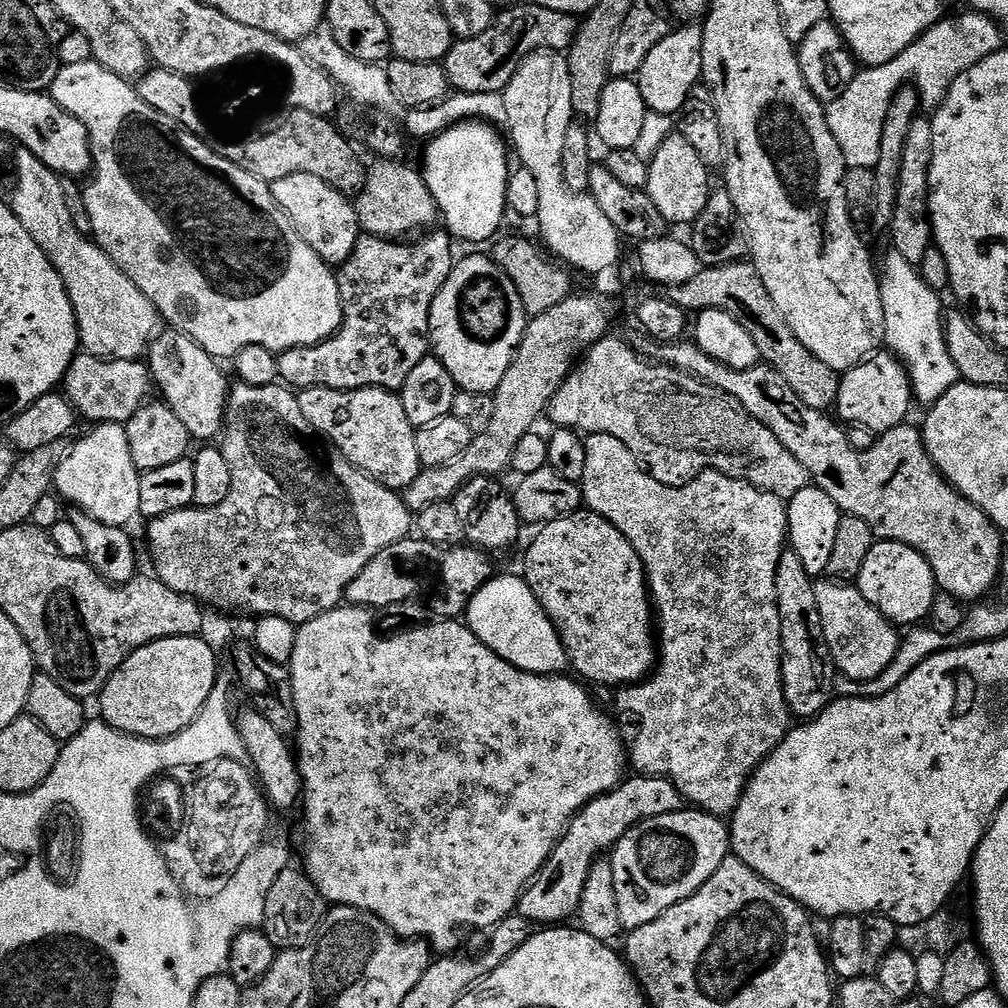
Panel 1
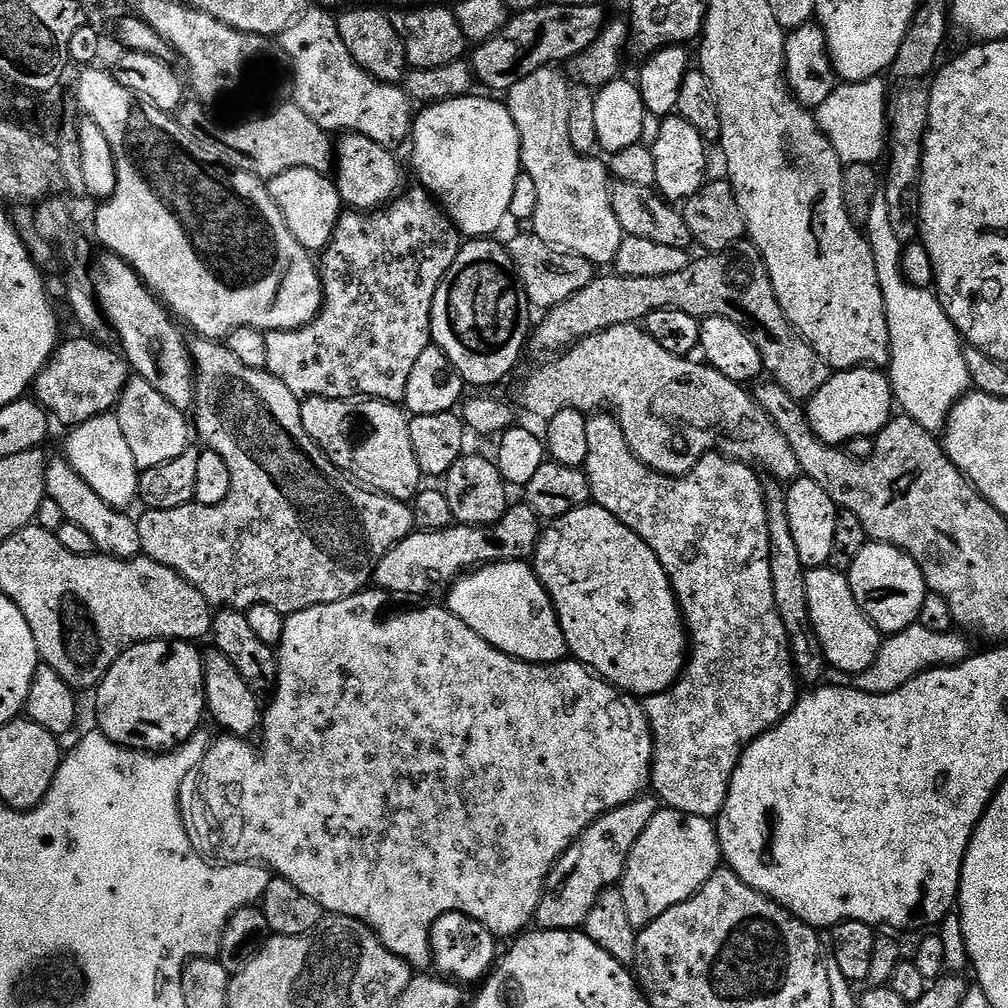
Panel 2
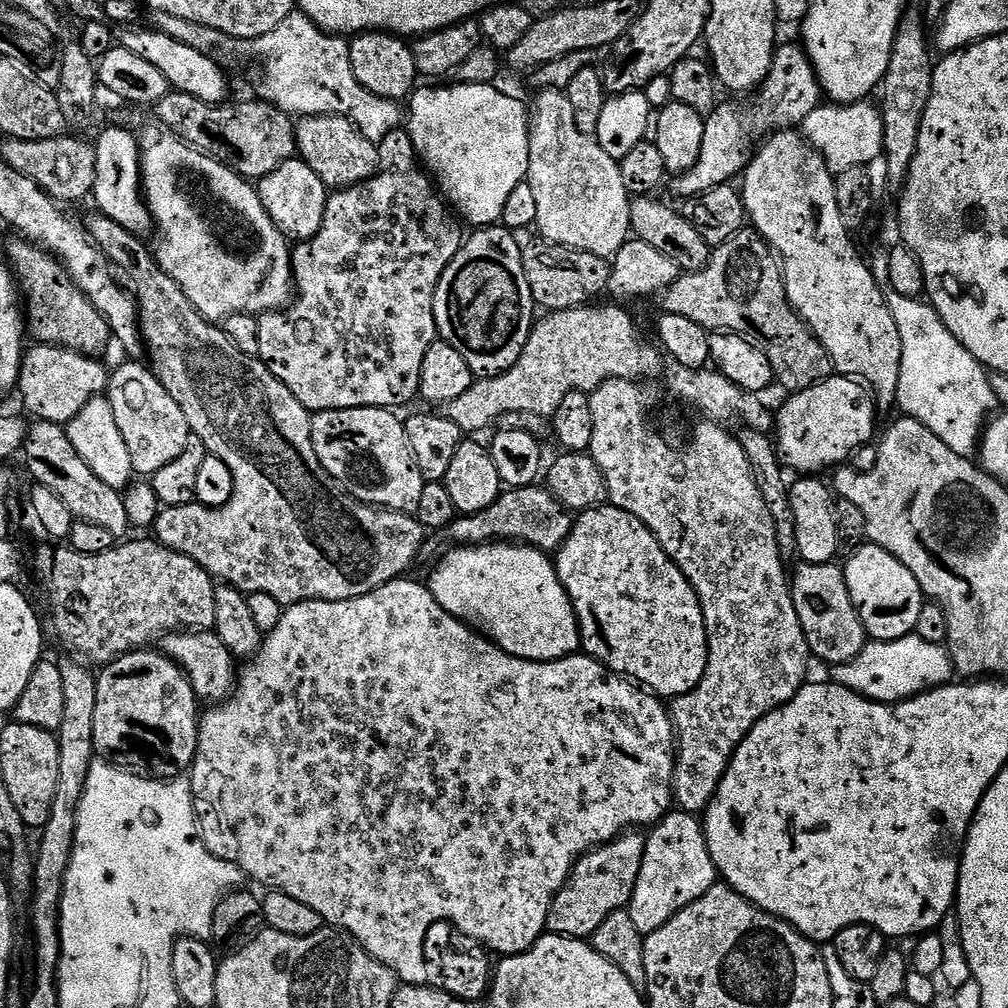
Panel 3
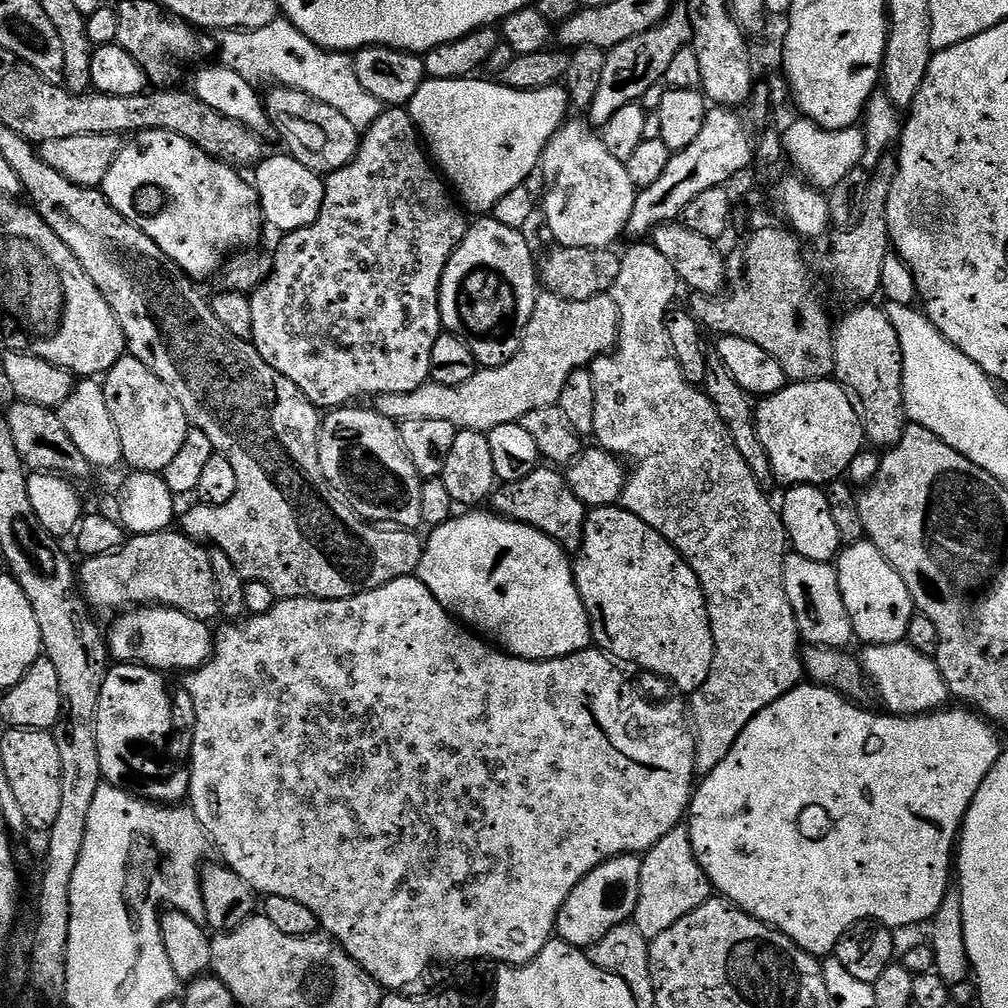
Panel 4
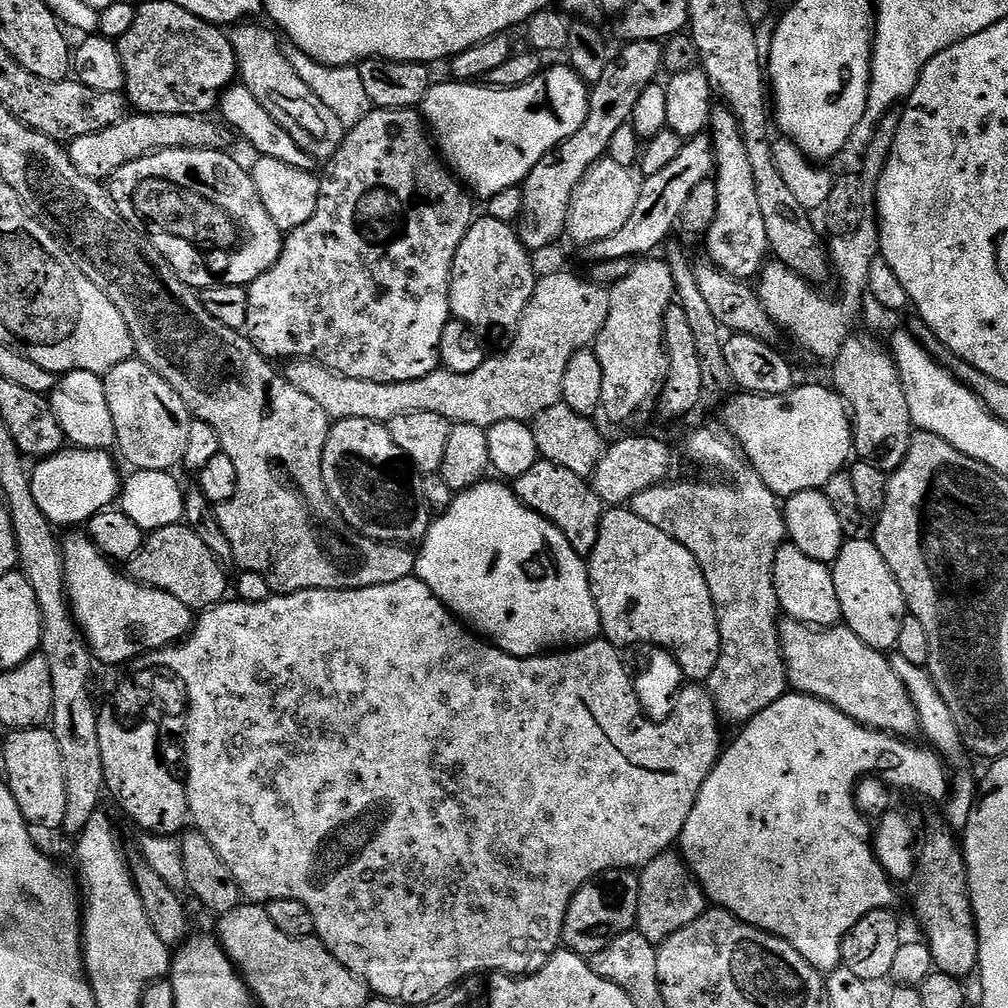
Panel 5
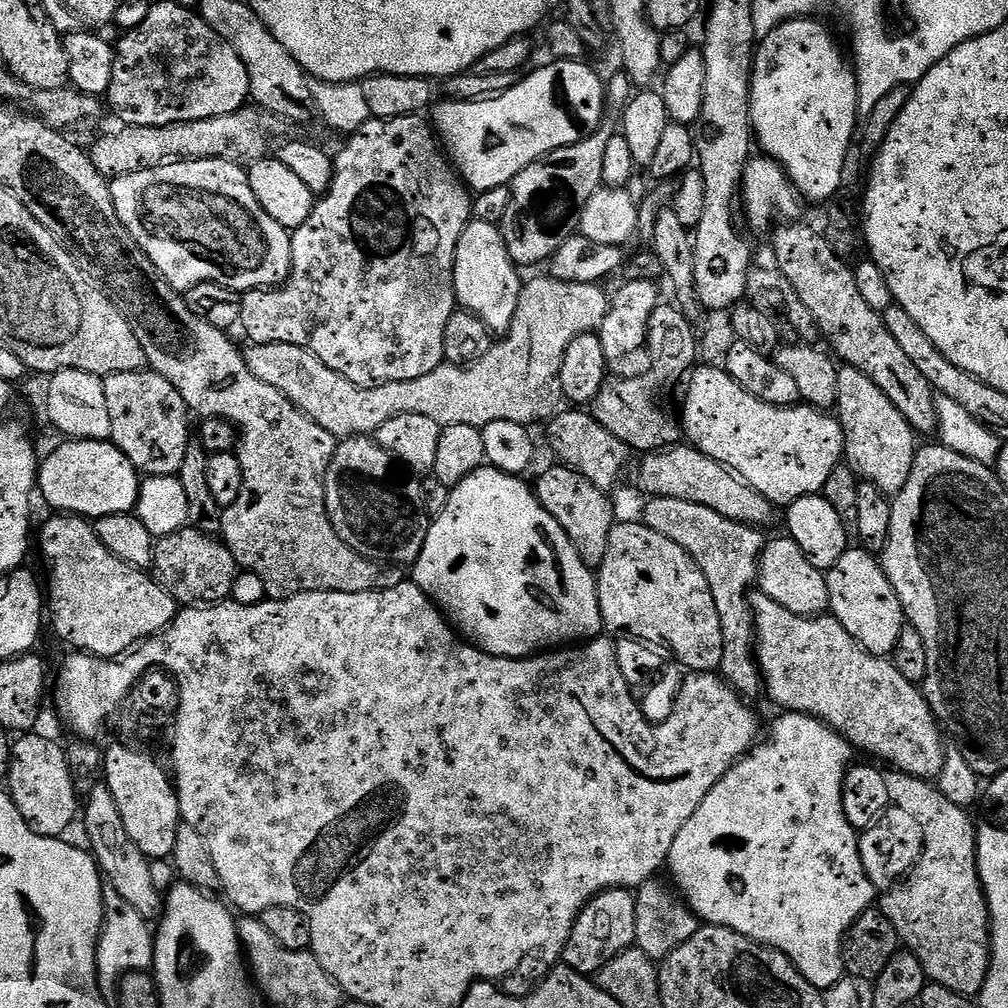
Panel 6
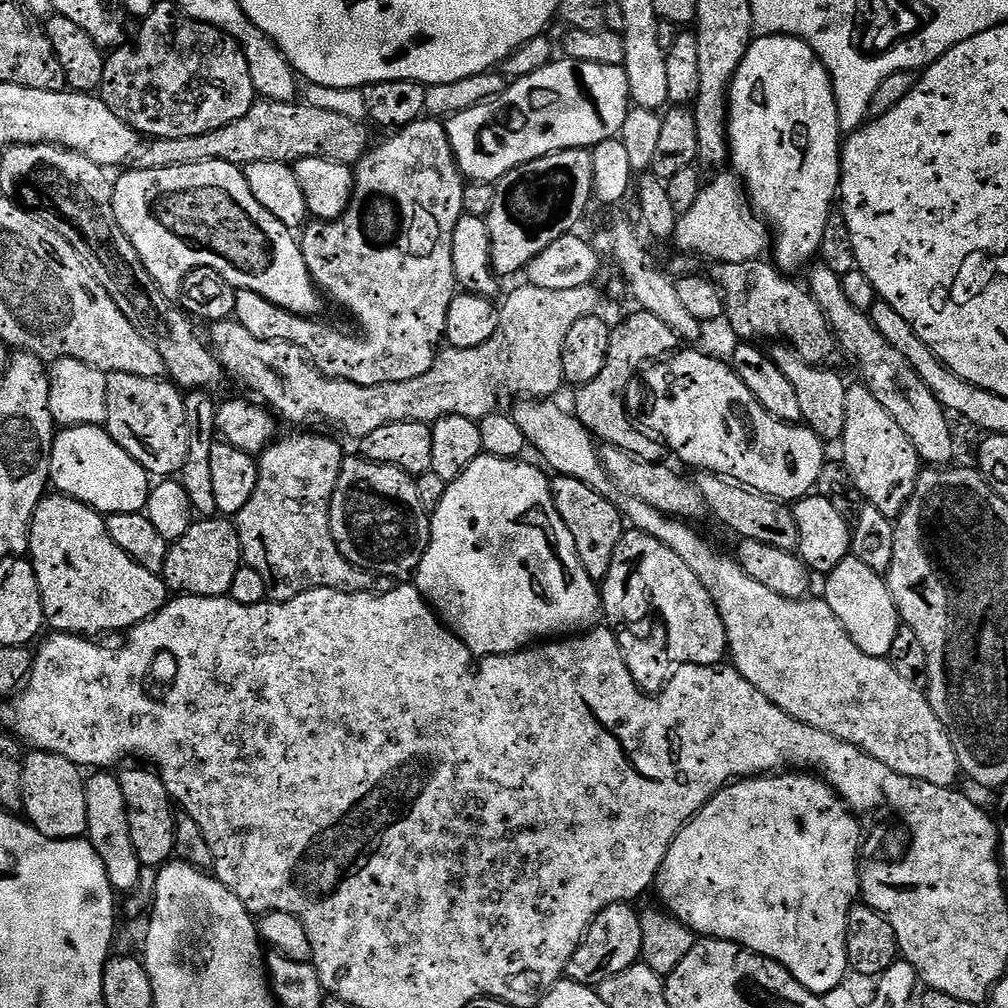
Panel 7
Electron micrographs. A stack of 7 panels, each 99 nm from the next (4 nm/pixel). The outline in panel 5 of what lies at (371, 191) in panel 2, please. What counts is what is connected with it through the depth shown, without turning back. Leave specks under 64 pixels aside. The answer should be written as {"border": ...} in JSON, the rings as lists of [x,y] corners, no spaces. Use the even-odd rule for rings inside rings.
{"border":[[[241,22],[227,33],[236,52],[239,79],[243,87],[248,88],[250,94],[266,106],[266,110],[270,110],[272,117],[288,131],[290,138],[306,150],[306,154],[318,162],[327,162],[342,146],[346,129],[342,122],[338,122],[338,114],[334,114],[334,110],[330,110],[330,106],[326,106],[326,102],[322,102],[322,98],[315,96],[310,86],[302,82],[296,66],[288,60],[288,52],[280,49],[281,37],[271,27],[268,28],[259,28],[256,22]]]}

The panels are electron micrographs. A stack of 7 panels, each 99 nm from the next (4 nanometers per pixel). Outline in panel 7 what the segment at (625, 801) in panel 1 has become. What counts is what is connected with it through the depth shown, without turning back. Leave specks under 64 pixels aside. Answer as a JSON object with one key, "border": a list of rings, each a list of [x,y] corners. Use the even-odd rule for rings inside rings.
{"border":[[[631,903],[606,906],[598,918],[588,928],[588,933],[582,938],[578,950],[574,950],[574,958],[570,958],[567,979],[599,986],[606,978],[614,978],[614,974],[622,974],[622,970],[630,970],[641,959],[642,922],[640,912]]]}

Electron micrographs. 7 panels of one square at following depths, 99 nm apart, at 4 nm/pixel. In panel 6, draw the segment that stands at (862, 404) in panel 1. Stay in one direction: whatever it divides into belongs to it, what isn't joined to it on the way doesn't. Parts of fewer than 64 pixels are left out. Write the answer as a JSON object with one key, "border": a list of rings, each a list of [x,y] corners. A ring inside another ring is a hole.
{"border":[[[704,366],[708,368],[697,367],[691,373],[692,381],[688,384],[688,393],[684,396],[684,416],[682,415],[682,432],[686,437],[687,443],[691,447],[697,448],[702,454],[706,454],[710,458],[714,458],[719,464],[725,464],[727,468],[736,473],[745,484],[748,484],[754,490],[758,490],[758,494],[762,494],[771,504],[777,506],[787,506],[793,504],[798,498],[803,496],[814,496],[823,493],[826,486],[826,478],[830,478],[832,471],[842,463],[842,453],[844,451],[844,429],[840,426],[840,421],[835,415],[829,414],[827,411],[814,408],[811,406],[793,406],[783,408],[782,406],[774,406],[762,402],[758,398],[754,398],[754,394],[750,394],[742,387],[728,371],[720,366]]]}

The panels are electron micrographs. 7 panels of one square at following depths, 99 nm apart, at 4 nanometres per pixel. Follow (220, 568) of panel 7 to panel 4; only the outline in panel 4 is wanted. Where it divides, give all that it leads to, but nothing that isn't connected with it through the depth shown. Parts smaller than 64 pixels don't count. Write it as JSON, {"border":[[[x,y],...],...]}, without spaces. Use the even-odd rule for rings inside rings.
{"border":[[[179,530],[155,532],[145,536],[133,535],[116,552],[105,556],[90,556],[78,568],[78,584],[82,595],[93,609],[120,608],[116,610],[135,610],[141,606],[177,608],[194,618],[212,622],[220,616],[218,590],[214,582],[214,571],[210,564],[209,549],[203,543],[191,540]]]}

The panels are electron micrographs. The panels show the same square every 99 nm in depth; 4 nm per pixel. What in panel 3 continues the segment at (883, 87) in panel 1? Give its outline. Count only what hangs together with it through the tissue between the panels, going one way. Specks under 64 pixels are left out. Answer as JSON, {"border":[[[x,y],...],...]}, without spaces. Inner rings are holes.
{"border":[[[872,102],[859,104],[821,103],[820,107],[806,118],[802,135],[822,154],[826,166],[833,174],[849,172],[855,168],[867,169],[874,158],[884,155],[884,114]]]}

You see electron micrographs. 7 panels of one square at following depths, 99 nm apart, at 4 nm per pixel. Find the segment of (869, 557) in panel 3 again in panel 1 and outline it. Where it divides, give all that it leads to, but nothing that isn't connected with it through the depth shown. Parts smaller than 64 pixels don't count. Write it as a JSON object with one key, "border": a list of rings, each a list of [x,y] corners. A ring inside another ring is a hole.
{"border":[[[877,539],[872,545],[870,554],[866,554],[866,562],[862,562],[862,570],[854,581],[862,598],[870,602],[880,613],[897,626],[916,626],[929,619],[931,604],[938,589],[936,579],[930,570],[930,562],[918,554],[910,546],[893,540]]]}

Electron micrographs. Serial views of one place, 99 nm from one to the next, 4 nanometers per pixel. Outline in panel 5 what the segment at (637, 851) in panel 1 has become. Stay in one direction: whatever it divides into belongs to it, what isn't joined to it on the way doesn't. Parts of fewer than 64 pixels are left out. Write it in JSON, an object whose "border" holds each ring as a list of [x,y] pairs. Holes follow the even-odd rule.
{"border":[[[666,851],[656,860],[651,860],[639,873],[639,878],[635,931],[641,932],[654,945],[663,944],[666,938],[690,926],[690,922],[697,920],[706,911],[704,889],[700,887],[688,865],[683,859],[678,858],[675,851]]]}

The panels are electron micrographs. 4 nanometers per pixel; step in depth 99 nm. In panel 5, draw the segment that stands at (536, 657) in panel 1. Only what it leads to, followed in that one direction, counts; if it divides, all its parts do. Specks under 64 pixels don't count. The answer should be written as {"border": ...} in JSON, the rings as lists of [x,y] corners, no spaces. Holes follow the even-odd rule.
{"border":[[[484,487],[470,488],[467,492],[457,495],[454,502],[448,505],[443,515],[431,521],[428,533],[424,536],[416,552],[415,575],[448,607],[448,611],[453,616],[459,618],[465,625],[471,626],[473,629],[480,628],[481,633],[479,632],[479,635],[487,643],[501,648],[503,652],[511,656],[543,656],[551,653],[553,650],[567,650],[589,640],[597,639],[601,635],[600,615],[594,607],[592,588],[586,582],[585,565],[583,563],[555,564],[552,561],[552,552],[548,549],[552,544],[552,540],[548,535],[553,535],[554,532],[552,523],[549,520],[538,518],[535,512],[529,512],[527,506],[520,502],[520,499],[516,497],[511,487]]]}

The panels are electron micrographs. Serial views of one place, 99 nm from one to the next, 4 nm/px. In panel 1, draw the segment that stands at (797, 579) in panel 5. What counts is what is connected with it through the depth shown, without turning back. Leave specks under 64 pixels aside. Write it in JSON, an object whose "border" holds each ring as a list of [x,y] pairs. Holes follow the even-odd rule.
{"border":[[[831,578],[815,581],[818,598],[818,615],[822,618],[822,634],[826,634],[826,646],[830,646],[832,660],[841,677],[850,680],[873,680],[894,662],[902,639],[897,625],[893,624],[862,598],[859,588],[848,582]]]}

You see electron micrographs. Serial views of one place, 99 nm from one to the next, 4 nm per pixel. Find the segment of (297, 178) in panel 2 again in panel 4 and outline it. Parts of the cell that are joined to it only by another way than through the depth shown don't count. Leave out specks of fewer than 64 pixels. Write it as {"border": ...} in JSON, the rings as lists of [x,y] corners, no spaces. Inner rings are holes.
{"border":[[[265,155],[259,164],[255,165],[256,180],[254,187],[260,196],[260,211],[264,213],[265,221],[280,231],[280,234],[297,232],[308,228],[316,221],[322,210],[324,201],[324,180],[321,173],[302,166],[295,156]]]}

